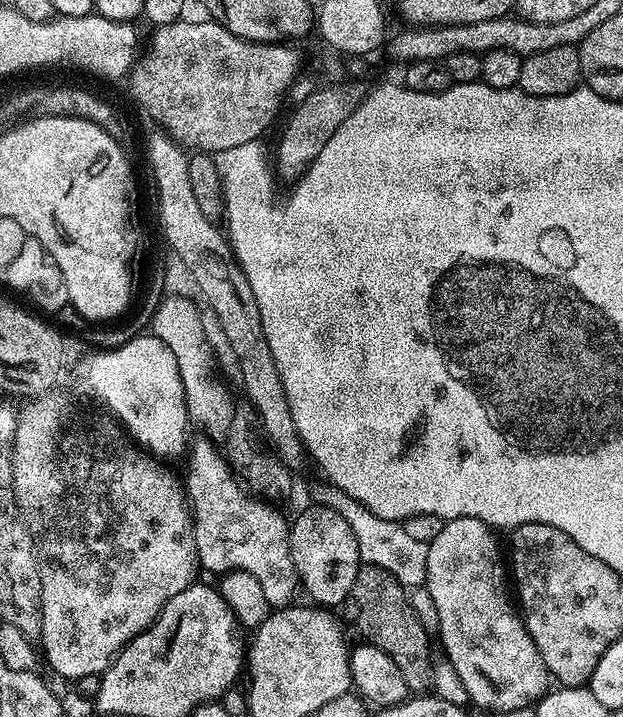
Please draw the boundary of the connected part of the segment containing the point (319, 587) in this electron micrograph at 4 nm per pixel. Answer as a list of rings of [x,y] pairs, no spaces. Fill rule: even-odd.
[[[313,503],[312,508],[304,508],[290,520],[290,558],[294,558],[294,570],[299,587],[309,596],[311,603],[325,609],[335,609],[335,604],[347,601],[352,594],[354,578],[362,563],[358,554],[358,542],[354,530],[346,523],[346,518],[325,504]]]

